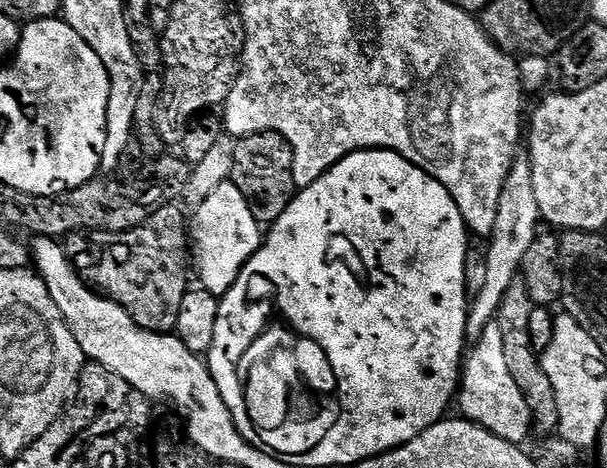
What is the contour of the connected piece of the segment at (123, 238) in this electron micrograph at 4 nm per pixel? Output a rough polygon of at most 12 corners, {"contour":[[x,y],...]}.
{"contour":[[177,205],[117,234],[64,236],[77,274],[145,331],[190,290]]}

